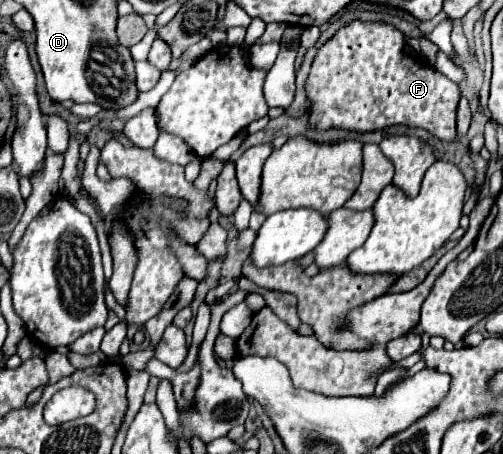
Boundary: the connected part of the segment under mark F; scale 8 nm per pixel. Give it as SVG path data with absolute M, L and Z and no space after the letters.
M354 19L342 25L324 45L318 47L316 57L306 79L306 99L310 105L308 123L316 129L346 129L346 131L380 131L392 125L420 127L440 141L456 139L456 109L460 101L458 83L450 81L438 69L422 61L418 53L406 51L404 33L384 21Z

